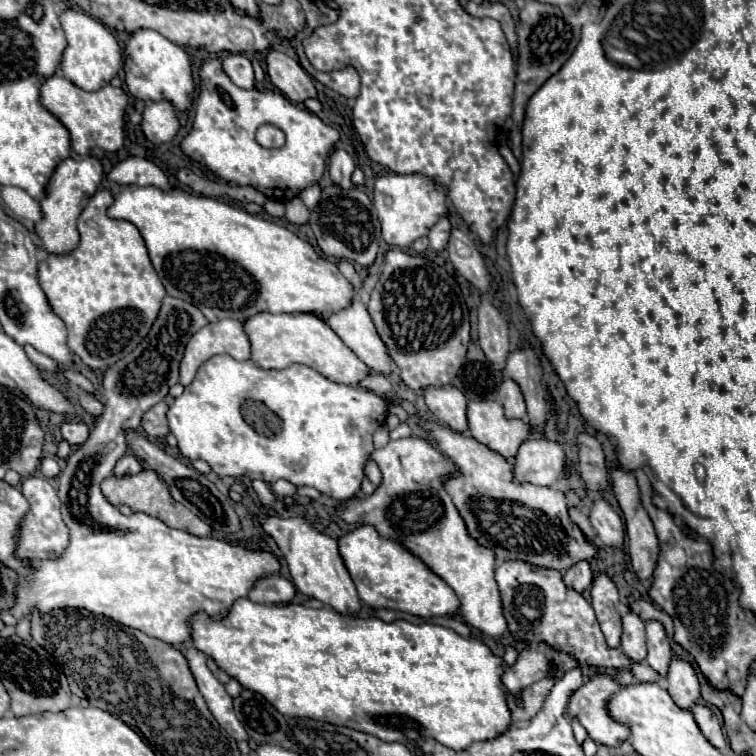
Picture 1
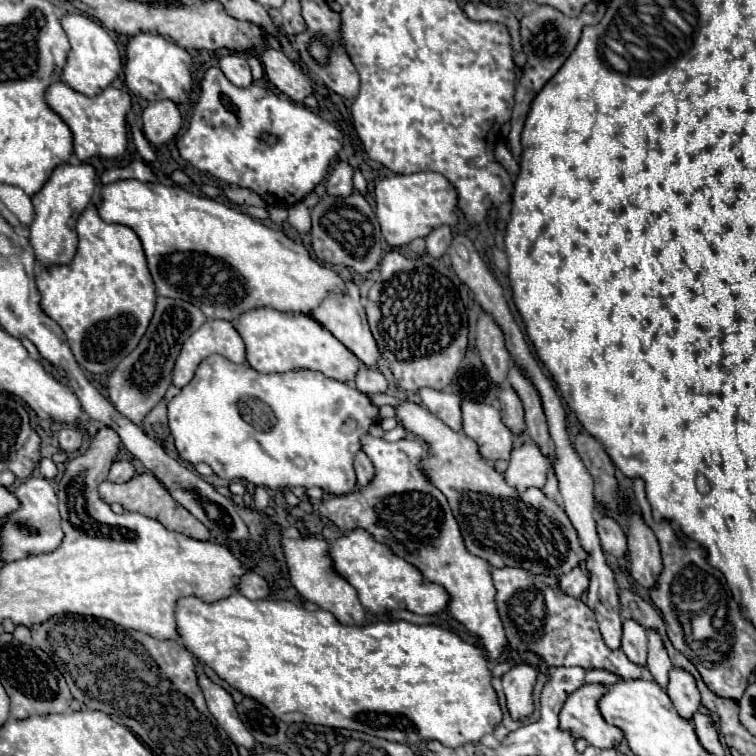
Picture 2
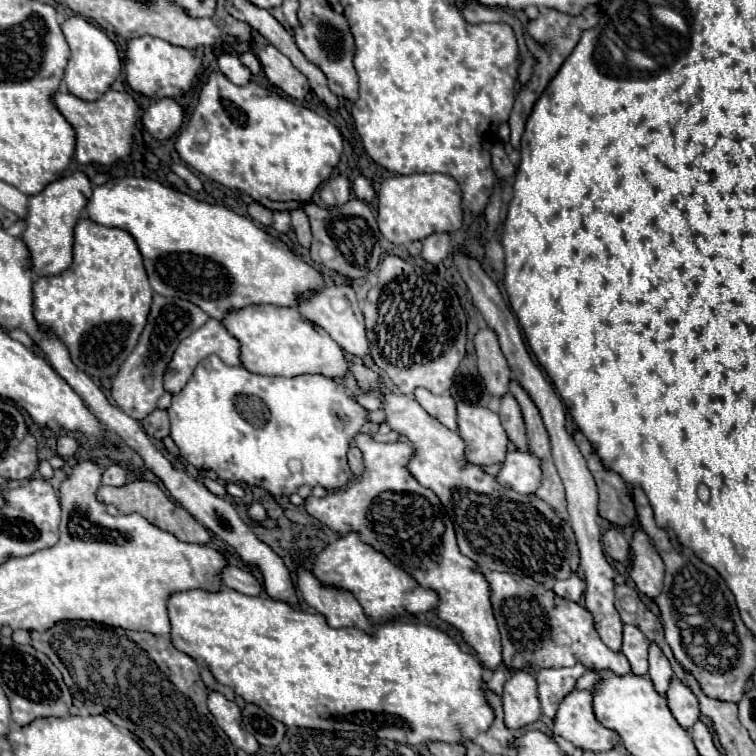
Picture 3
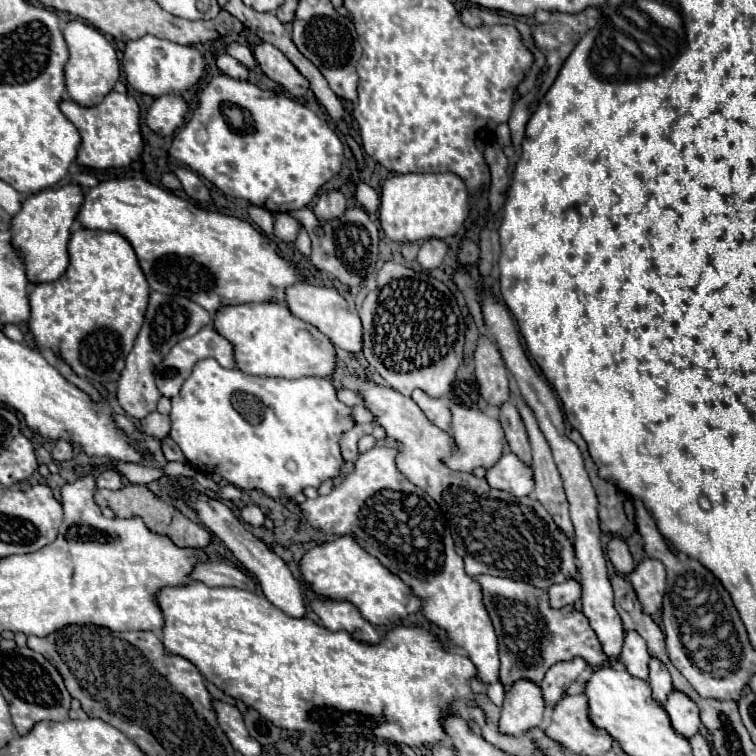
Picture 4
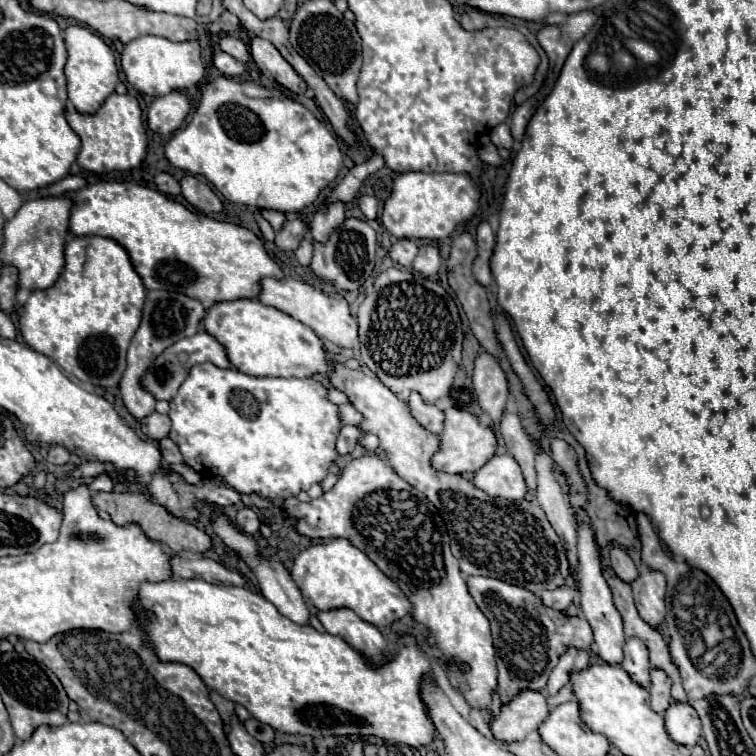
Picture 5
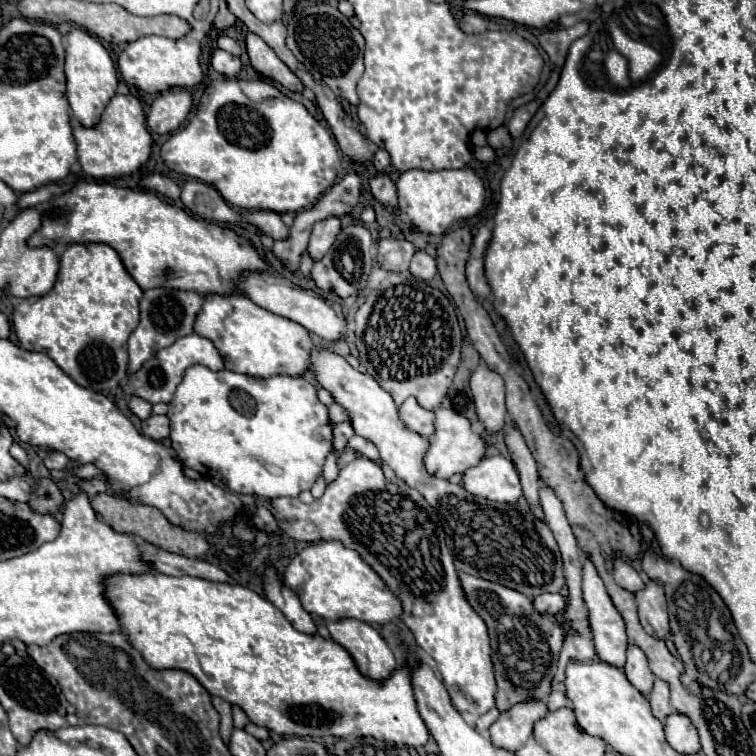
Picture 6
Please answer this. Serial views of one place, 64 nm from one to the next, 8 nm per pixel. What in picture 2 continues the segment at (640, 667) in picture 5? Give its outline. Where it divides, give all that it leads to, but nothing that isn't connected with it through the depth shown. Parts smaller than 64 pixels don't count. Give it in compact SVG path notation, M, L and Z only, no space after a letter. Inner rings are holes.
M624 620L624 634L622 634L622 652L634 664L646 664L646 630L636 620Z

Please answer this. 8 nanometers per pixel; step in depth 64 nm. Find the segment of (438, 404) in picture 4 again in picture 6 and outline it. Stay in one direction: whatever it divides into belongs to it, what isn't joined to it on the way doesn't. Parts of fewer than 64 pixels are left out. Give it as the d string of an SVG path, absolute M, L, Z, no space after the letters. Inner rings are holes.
M414 396L406 398L404 404L400 406L400 418L404 420L404 424L408 424L408 428L412 428L414 432L420 432L422 436L434 436L434 420L436 414L434 410L426 410L418 404L418 400Z

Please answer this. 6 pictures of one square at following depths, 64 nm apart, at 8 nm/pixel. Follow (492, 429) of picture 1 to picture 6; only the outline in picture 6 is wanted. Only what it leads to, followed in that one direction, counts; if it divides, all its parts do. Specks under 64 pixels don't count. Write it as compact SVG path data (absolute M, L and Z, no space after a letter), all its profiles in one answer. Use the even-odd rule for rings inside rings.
M438 408L436 412L436 434L430 438L430 450L426 452L424 466L430 474L436 474L440 478L450 478L452 474L464 474L468 468L480 464L486 456L486 440L476 434L470 426L470 420L456 410L446 410Z

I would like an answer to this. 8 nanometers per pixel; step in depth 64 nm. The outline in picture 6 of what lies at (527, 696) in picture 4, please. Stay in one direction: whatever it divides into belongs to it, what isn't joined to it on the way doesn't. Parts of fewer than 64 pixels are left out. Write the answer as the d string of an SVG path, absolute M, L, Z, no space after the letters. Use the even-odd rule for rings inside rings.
M524 700L502 712L500 718L490 726L490 740L498 748L518 750L526 744L534 730L534 724L548 714L542 700Z

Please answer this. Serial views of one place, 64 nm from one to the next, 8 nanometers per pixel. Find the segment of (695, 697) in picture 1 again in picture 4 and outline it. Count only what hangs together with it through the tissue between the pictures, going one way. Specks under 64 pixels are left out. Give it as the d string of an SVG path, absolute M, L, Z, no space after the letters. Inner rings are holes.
M672 690L666 704L664 704L672 726L676 732L680 732L684 738L694 736L700 730L700 716L698 716L698 706L692 698L688 698L680 690Z

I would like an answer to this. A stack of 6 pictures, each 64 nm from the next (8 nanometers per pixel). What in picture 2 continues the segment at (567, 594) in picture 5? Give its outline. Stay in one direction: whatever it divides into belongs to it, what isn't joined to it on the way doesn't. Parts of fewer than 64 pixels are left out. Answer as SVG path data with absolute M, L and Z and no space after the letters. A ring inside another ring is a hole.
M576 566L576 568L572 568L568 574L564 574L560 578L560 588L562 588L562 592L566 592L570 596L580 598L582 592L588 588L588 582L590 582L588 572L582 566Z

